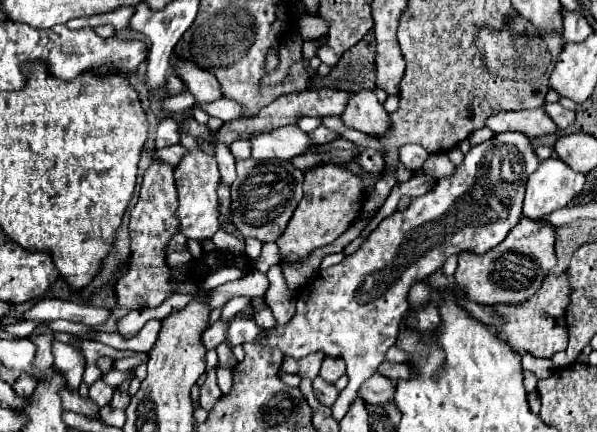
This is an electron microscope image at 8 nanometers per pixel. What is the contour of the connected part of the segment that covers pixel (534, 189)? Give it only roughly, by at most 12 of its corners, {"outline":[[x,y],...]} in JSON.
{"outline":[[557,157],[527,181],[523,215],[543,219],[573,197],[575,171]]}

